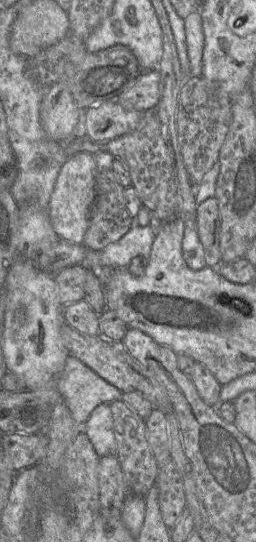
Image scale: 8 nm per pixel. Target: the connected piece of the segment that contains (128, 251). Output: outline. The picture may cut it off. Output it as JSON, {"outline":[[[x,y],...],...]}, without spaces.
{"outline":[[[149,225],[132,227],[121,239],[102,250],[88,249],[84,265],[88,269],[92,266],[126,268],[136,256],[149,258],[154,238],[155,231]]]}

